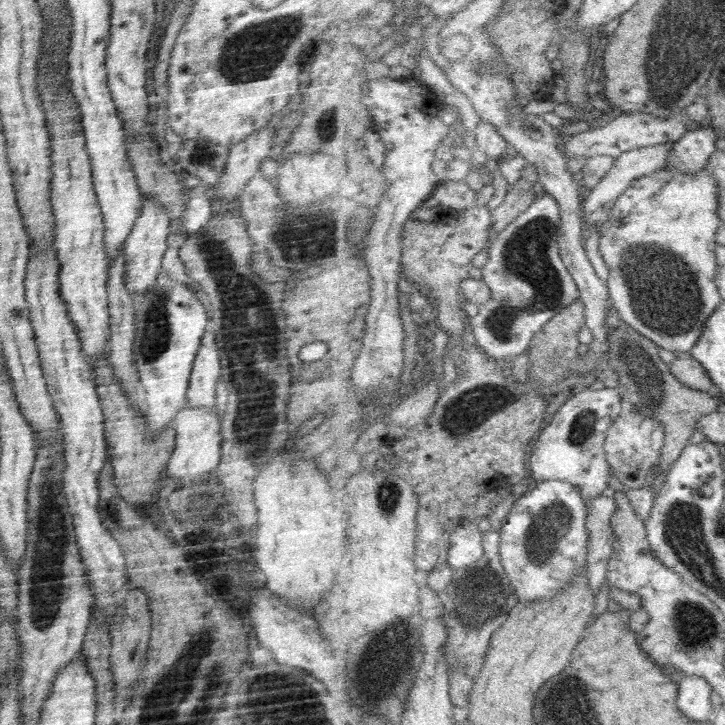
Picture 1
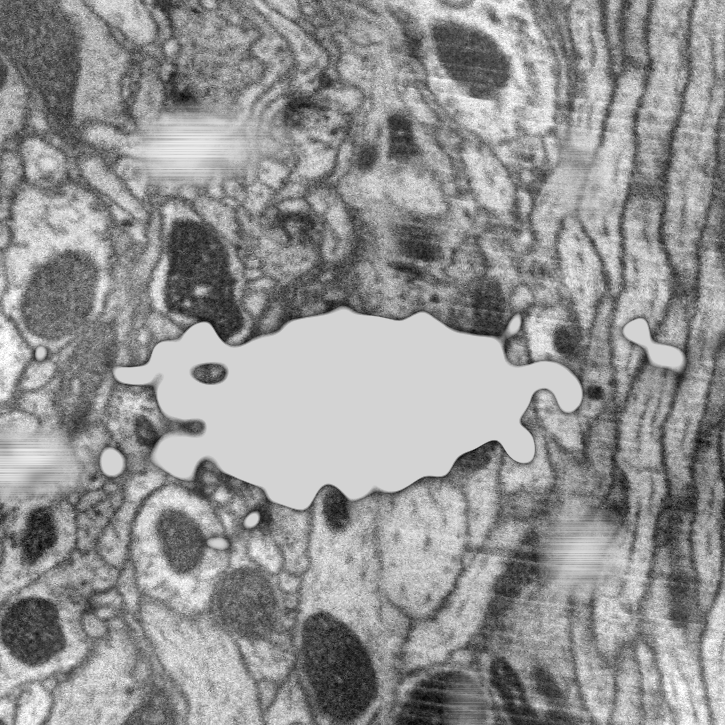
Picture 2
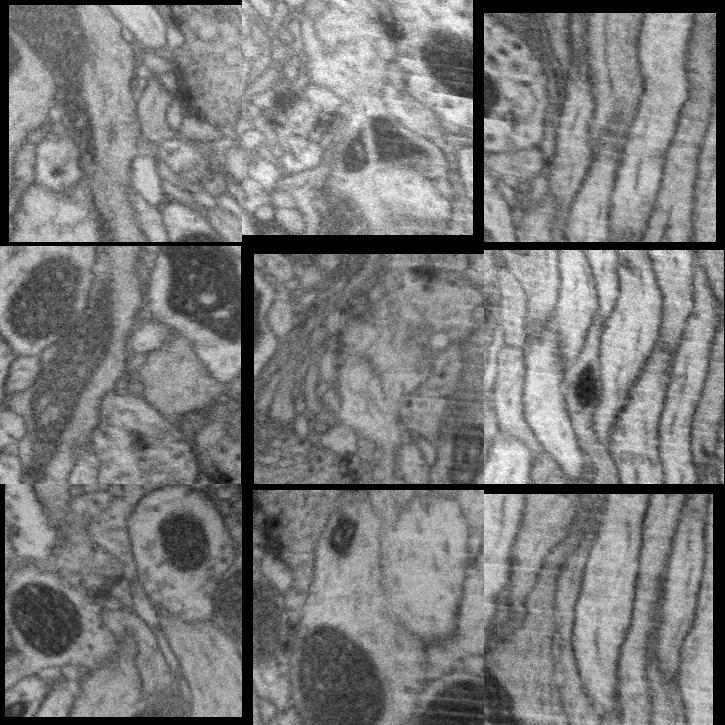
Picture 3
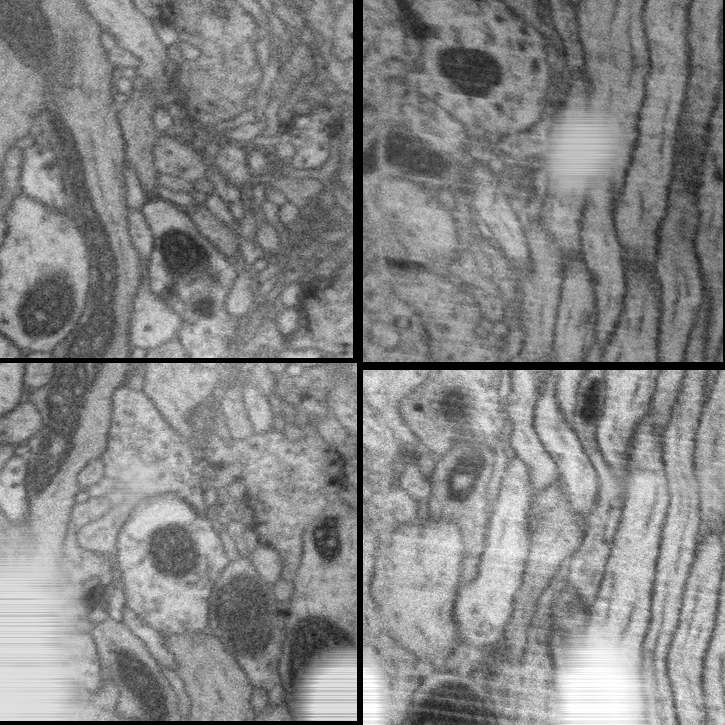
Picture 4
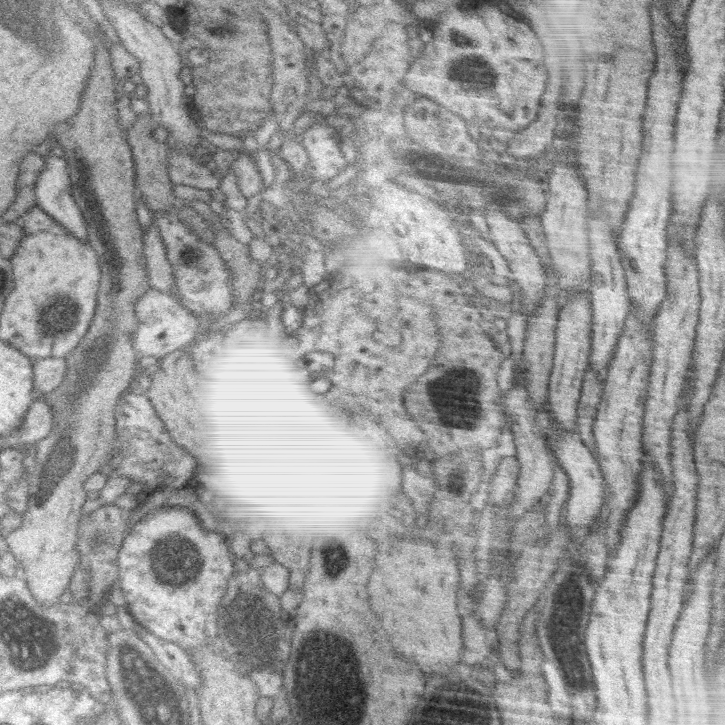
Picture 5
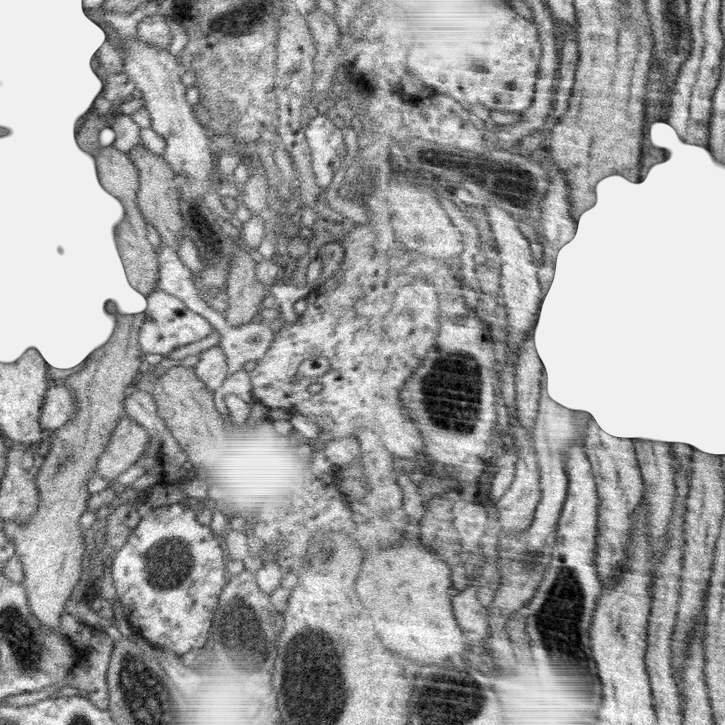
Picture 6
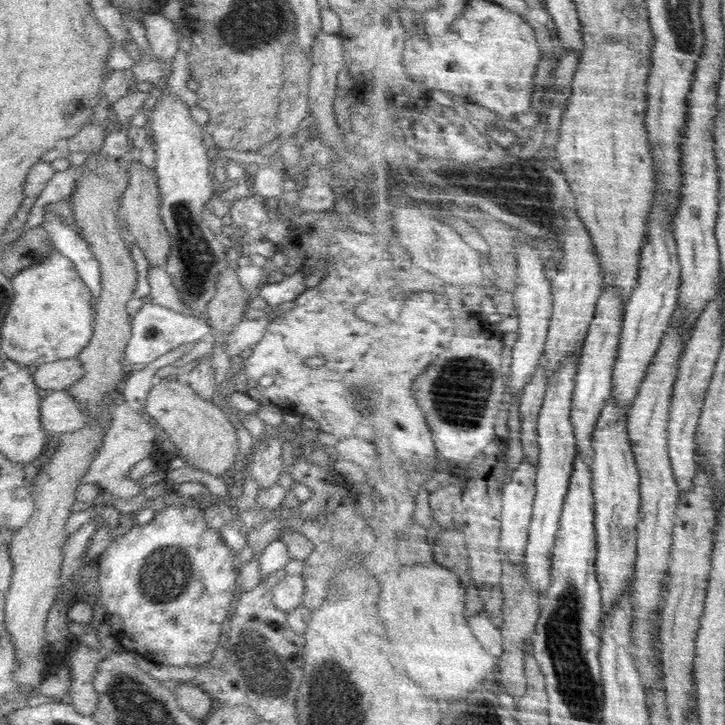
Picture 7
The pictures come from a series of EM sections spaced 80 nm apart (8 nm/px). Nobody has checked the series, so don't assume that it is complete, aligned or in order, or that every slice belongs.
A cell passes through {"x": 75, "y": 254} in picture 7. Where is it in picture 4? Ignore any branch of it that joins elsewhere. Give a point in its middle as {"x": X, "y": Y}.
{"x": 41, "y": 177}

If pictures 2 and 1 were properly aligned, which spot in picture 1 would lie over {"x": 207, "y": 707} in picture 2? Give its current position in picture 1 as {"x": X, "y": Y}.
{"x": 517, "y": 707}

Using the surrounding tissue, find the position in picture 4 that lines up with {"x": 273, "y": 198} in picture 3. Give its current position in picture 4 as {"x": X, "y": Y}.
{"x": 271, "y": 197}

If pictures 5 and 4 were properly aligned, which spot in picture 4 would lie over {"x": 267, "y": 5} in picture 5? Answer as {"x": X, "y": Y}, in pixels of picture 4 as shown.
{"x": 257, "y": 0}

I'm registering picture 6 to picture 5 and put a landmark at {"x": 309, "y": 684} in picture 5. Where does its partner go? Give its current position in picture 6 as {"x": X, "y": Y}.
{"x": 297, "y": 673}

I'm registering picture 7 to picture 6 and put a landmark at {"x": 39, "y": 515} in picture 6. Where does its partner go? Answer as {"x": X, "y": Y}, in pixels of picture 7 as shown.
{"x": 29, "y": 516}

